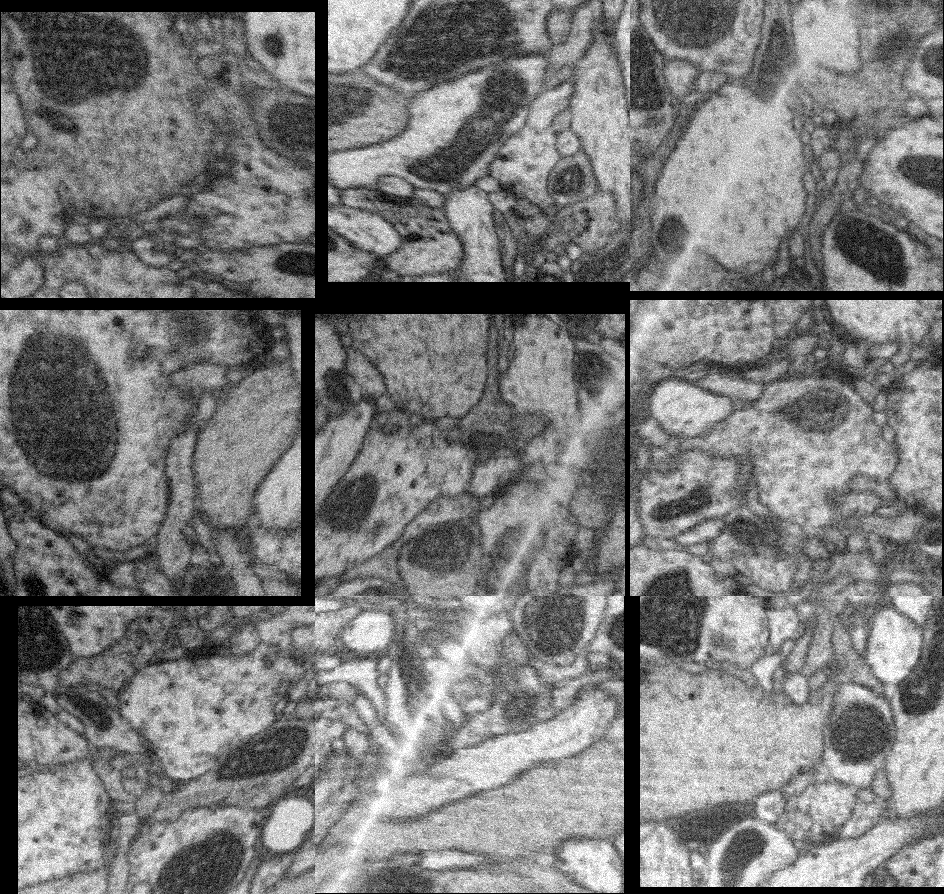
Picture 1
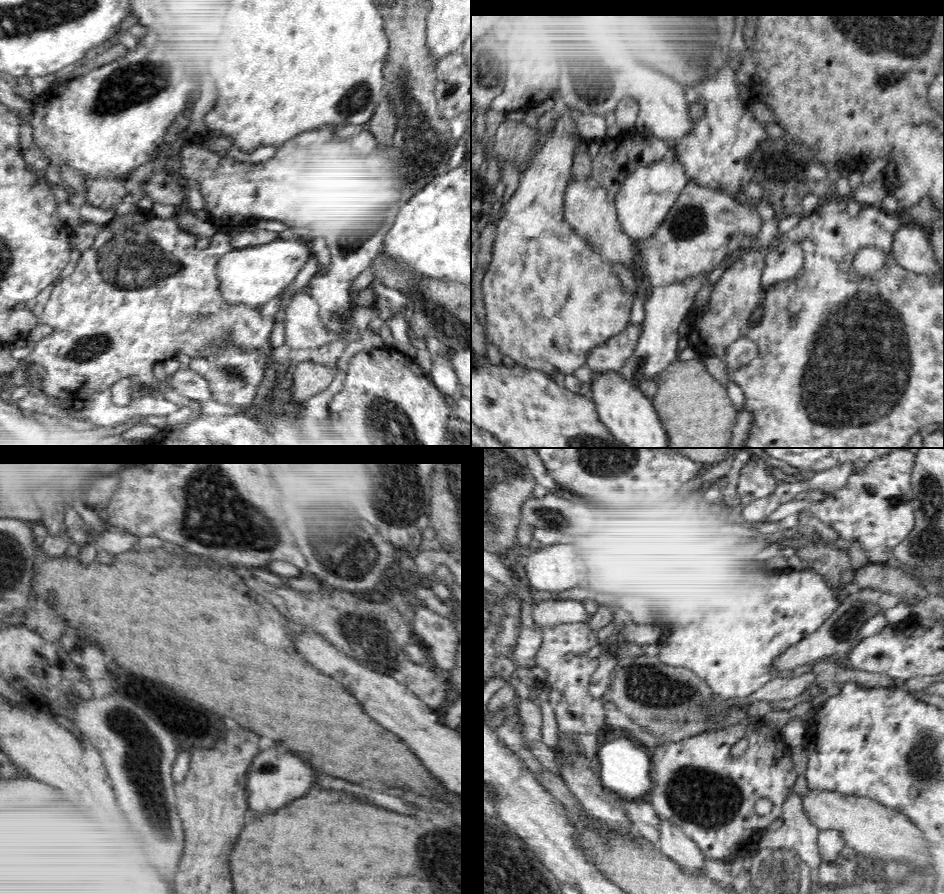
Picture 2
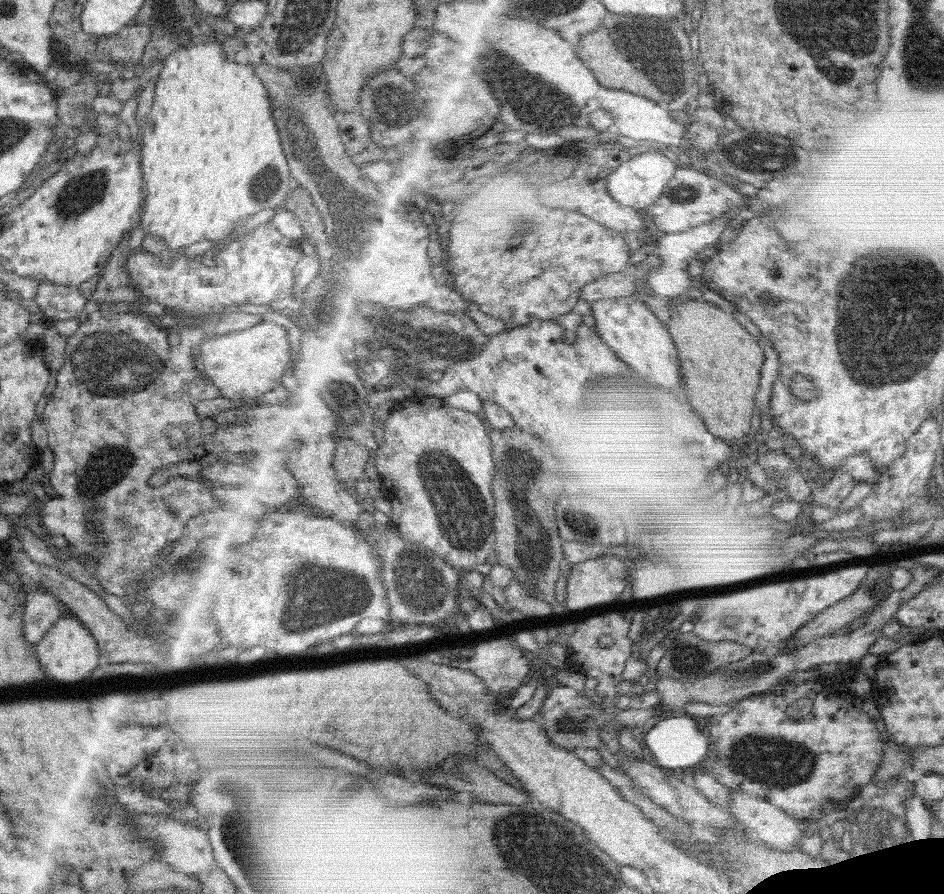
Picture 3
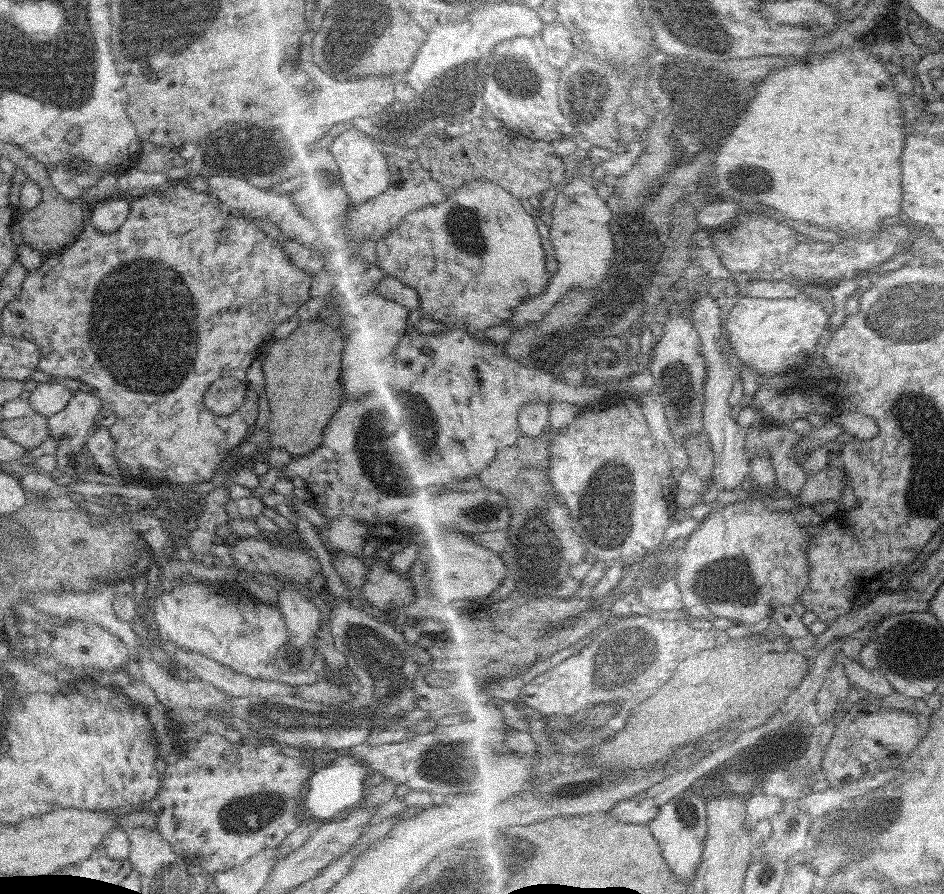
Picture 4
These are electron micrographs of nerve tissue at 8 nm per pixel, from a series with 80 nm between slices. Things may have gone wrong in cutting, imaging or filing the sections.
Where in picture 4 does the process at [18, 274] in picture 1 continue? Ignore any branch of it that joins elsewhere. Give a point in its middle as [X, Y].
[110, 215]

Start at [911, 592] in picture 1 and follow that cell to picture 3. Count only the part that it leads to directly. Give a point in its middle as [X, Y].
[42, 607]

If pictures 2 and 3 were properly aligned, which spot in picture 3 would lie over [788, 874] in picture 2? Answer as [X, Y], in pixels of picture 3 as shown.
[889, 831]

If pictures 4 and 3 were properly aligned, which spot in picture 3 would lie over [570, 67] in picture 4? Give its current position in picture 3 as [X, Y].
[400, 68]

